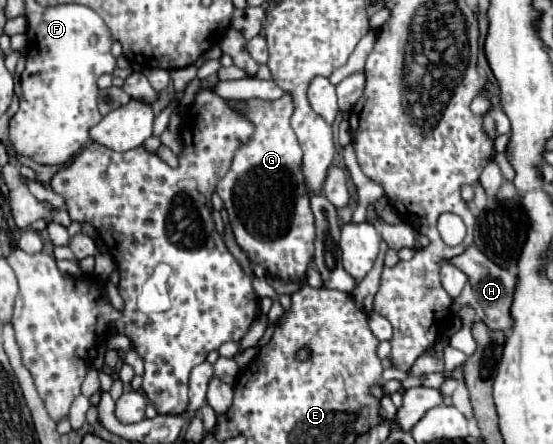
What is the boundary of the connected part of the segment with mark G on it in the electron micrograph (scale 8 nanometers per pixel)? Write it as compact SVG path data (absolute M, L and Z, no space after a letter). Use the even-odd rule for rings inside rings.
M284 95L276 101L248 99L244 103L228 101L228 105L244 119L252 121L254 125L252 137L236 151L230 171L220 179L216 187L228 211L236 243L242 247L248 259L256 265L262 265L270 277L280 277L284 281L302 281L308 259L314 253L316 227L314 227L314 215L310 209L310 197L302 179L302 149L290 127L290 117L294 109L292 101L288 95Z

